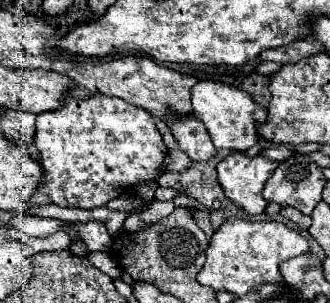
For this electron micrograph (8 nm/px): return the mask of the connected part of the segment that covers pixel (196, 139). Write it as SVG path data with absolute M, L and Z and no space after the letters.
M177 117L169 125L173 137L177 139L179 147L191 161L207 161L215 155L215 145L205 129L205 125L195 117Z

